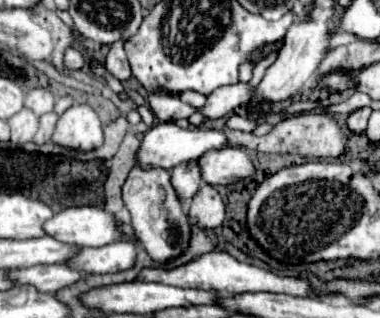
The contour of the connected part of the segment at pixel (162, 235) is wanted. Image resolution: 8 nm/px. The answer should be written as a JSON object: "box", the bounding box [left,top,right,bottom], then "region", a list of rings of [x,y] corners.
{"box":[123,165,191,265],"region":[[[135,165],[129,171],[127,181],[123,185],[123,201],[131,213],[135,237],[153,261],[163,265],[171,259],[181,257],[189,249],[189,239],[191,239],[189,217],[183,213],[181,199],[171,185],[171,175],[167,169],[159,169],[159,167],[143,169]]]}

